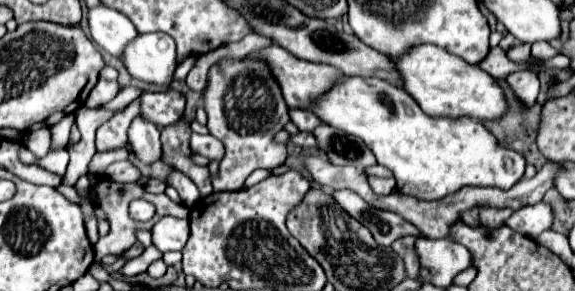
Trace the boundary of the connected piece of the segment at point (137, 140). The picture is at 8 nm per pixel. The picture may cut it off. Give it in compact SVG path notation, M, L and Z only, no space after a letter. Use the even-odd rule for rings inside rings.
M134 118L128 130L130 151L142 162L151 164L162 156L160 130L142 118Z

